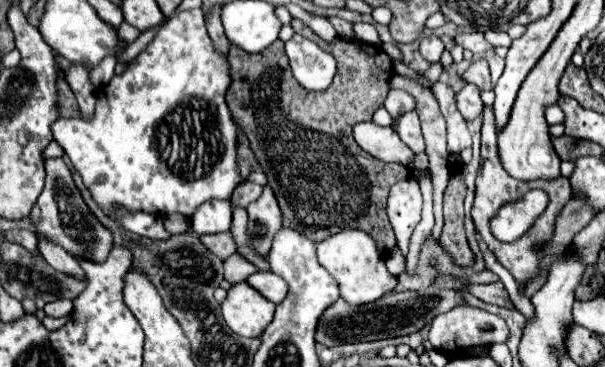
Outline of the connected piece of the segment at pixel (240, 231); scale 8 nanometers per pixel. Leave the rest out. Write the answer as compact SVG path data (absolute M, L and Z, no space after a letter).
M231 206L233 208L233 224L231 224L231 236L237 244L237 254L241 254L245 260L249 260L253 266L259 270L269 270L269 262L265 256L259 256L253 248L251 236L247 232L247 210L241 206Z

